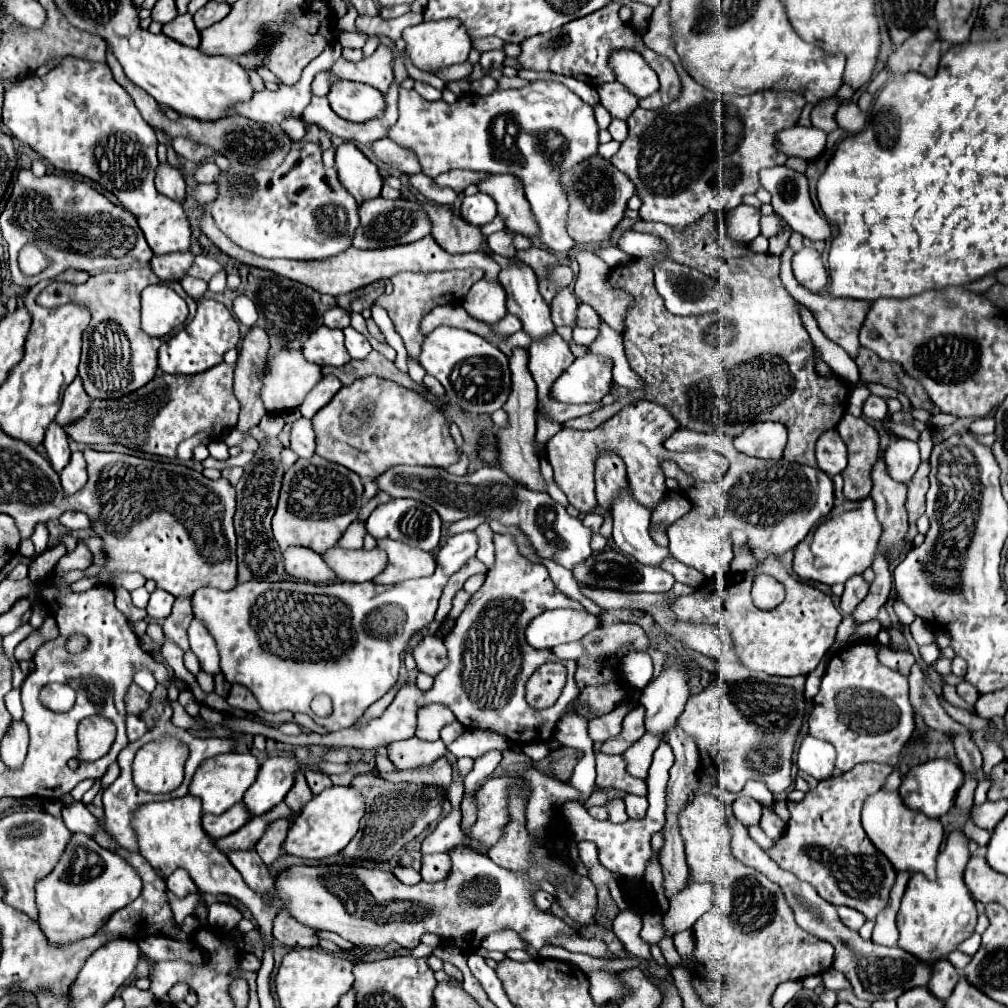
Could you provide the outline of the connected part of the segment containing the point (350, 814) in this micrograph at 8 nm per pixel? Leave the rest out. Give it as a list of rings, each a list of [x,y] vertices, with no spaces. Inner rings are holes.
[[[329,787],[323,793],[315,795],[301,813],[293,819],[289,833],[283,841],[283,851],[287,855],[303,857],[303,859],[325,859],[331,855],[337,855],[347,847],[347,843],[355,837],[359,831],[359,821],[365,815],[365,803],[359,791],[353,787]]]

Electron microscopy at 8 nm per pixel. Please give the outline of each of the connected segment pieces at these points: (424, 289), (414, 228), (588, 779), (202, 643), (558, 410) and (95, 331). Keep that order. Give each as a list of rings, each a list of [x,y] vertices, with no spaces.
[[[465,269],[465,271],[443,271],[443,273],[397,273],[391,283],[393,283],[393,293],[391,295],[381,295],[377,297],[377,305],[381,305],[387,315],[391,317],[395,331],[401,335],[405,349],[409,357],[417,357],[423,345],[425,335],[419,331],[419,323],[423,315],[427,315],[435,305],[443,305],[447,301],[461,301],[471,285],[483,277],[481,269]]]
[[[383,197],[369,199],[359,207],[359,217],[361,223],[353,237],[353,247],[357,249],[383,249],[383,247],[405,245],[427,237],[431,231],[431,221],[427,219],[427,213],[423,211],[421,203],[411,199],[395,199],[395,201]]]
[[[583,755],[583,759],[577,763],[577,767],[571,775],[571,785],[583,793],[581,803],[585,803],[589,799],[589,795],[593,793],[593,785],[595,785],[595,759],[593,757],[587,763],[587,755]]]
[[[193,619],[189,625],[189,641],[191,641],[191,651],[197,655],[201,663],[201,671],[209,675],[219,673],[219,651],[213,641],[213,637],[207,633],[201,621]]]
[[[555,333],[555,335],[549,335],[549,337],[545,337],[545,339],[541,339],[541,341],[533,341],[531,345],[529,345],[529,371],[531,371],[531,375],[533,375],[533,379],[535,379],[535,383],[537,383],[537,407],[541,409],[541,413],[543,415],[547,415],[547,417],[551,417],[551,419],[555,419],[557,423],[565,423],[567,419],[571,419],[571,417],[581,417],[581,415],[587,415],[587,413],[591,413],[591,411],[595,411],[595,409],[599,409],[601,405],[599,403],[585,403],[585,405],[563,405],[563,403],[559,403],[559,401],[555,401],[553,397],[551,397],[551,385],[555,383],[555,379],[571,365],[575,361],[575,357],[573,357],[573,353],[569,351],[569,345]]]
[[[131,267],[125,271],[109,271],[91,275],[83,285],[51,283],[37,303],[55,309],[67,303],[83,303],[91,311],[91,323],[83,331],[83,353],[79,363],[79,377],[89,397],[117,399],[123,397],[155,377],[157,349],[165,337],[149,337],[141,329],[141,291],[147,285],[163,283],[149,267]]]

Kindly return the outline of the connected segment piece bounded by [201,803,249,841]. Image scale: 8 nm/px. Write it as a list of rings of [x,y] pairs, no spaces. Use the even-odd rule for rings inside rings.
[[[235,803],[235,807],[231,807],[229,811],[225,811],[223,815],[203,815],[201,823],[205,833],[217,841],[221,837],[227,837],[231,833],[235,833],[237,829],[241,829],[249,819],[249,813],[245,809],[243,803]]]

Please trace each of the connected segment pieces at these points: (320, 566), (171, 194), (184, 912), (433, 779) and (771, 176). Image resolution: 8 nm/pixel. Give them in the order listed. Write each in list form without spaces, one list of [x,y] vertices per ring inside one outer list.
[[[289,547],[283,553],[285,571],[301,581],[327,583],[335,581],[335,573],[323,563],[323,557],[307,547]]]
[[[161,163],[157,167],[155,185],[161,195],[165,195],[177,203],[183,203],[187,199],[187,183],[185,183],[183,175],[179,169],[171,167],[169,163]]]
[[[169,893],[169,901],[171,901],[171,907],[173,907],[173,913],[177,915],[177,923],[179,923],[179,927],[181,927],[181,925],[183,925],[183,919],[185,919],[191,911],[195,911],[193,907],[197,905],[199,897],[197,897],[197,895],[189,895],[189,897],[185,897],[185,899],[175,901],[173,895]]]
[[[443,757],[443,759],[435,759],[435,763],[431,763],[431,767],[419,767],[419,771],[393,771],[393,773],[385,773],[381,777],[395,781],[395,783],[399,783],[401,777],[407,777],[405,781],[409,781],[409,783],[427,783],[427,785],[439,785],[439,787],[447,789],[451,785],[451,765]]]
[[[779,165],[779,167],[769,167],[769,169],[763,169],[759,171],[759,181],[761,181],[761,187],[765,187],[771,195],[773,195],[773,209],[777,215],[781,215],[793,231],[801,233],[803,237],[811,239],[811,241],[829,241],[831,239],[831,225],[827,223],[825,217],[821,217],[811,201],[811,195],[809,195],[809,187],[807,187],[807,177],[805,175],[799,175],[791,169],[787,169],[785,165]]]

